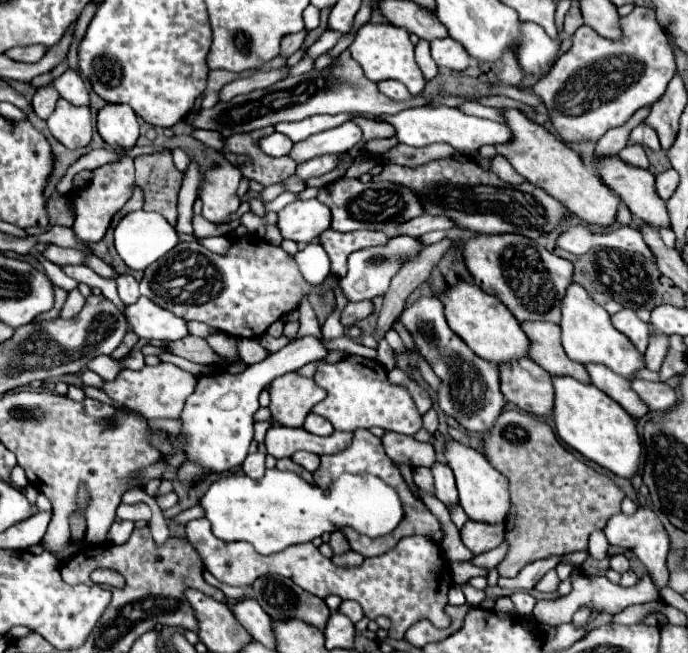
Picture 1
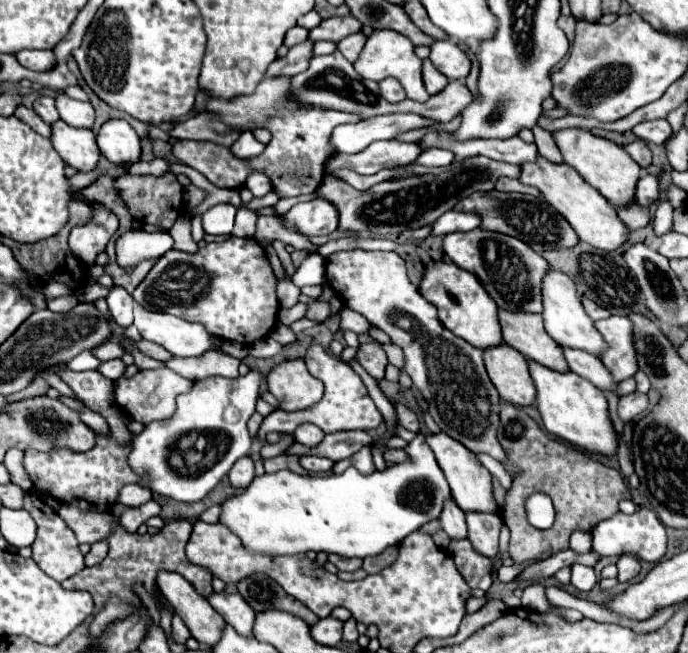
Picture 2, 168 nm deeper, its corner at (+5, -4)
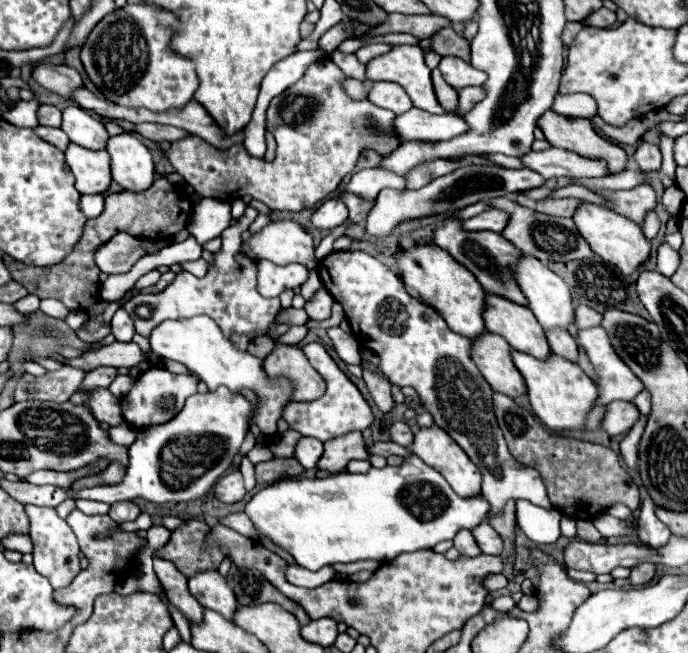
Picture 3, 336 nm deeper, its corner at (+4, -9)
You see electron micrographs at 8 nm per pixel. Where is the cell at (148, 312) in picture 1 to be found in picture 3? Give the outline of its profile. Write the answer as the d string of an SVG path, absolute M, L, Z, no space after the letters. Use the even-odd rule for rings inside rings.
M194 316L186 320L166 320L152 330L150 348L160 358L176 360L188 366L188 370L194 376L202 378L210 390L226 386L232 392L240 392L242 388L250 388L252 392L256 392L262 398L262 406L256 414L256 424L260 426L264 436L272 438L276 434L276 422L282 416L282 408L290 402L290 384L284 378L270 380L262 368L262 360L248 352L240 352L228 338L222 336L212 318Z

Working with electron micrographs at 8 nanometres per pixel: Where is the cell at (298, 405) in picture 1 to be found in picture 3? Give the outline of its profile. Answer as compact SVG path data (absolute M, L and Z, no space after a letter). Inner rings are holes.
M276 344L264 358L264 370L270 378L286 378L292 382L292 400L312 402L326 392L326 382L308 364L300 348Z

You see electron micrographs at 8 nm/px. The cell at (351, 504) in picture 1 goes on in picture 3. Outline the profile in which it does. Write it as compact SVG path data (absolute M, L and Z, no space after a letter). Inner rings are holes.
M410 454L400 466L386 466L382 470L370 468L366 474L330 474L326 478L288 478L278 480L258 490L246 504L246 516L252 520L258 538L268 538L286 550L296 564L308 570L320 570L336 562L350 564L358 560L390 562L398 554L420 548L434 548L442 540L452 540L460 528L472 530L486 520L490 506L482 496L460 498L450 488L446 478L426 466L418 456Z

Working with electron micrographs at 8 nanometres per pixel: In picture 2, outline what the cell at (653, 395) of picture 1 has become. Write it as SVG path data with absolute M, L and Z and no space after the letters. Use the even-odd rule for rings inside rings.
M631 393L619 399L619 417L623 423L629 423L633 417L637 417L647 407L647 395L643 393Z

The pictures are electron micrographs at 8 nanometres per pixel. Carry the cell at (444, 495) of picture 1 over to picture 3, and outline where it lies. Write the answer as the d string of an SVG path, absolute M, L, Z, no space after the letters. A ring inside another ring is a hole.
M466 528L458 530L458 536L454 536L454 548L462 556L478 556L480 554L480 548L476 546L476 540L474 540L472 532L466 530Z

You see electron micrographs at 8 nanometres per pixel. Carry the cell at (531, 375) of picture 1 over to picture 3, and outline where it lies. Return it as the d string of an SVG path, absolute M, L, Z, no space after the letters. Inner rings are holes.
M484 332L472 344L472 358L490 388L498 394L518 398L526 394L526 384L522 384L522 374L514 368L510 352L510 344L502 336L490 332Z

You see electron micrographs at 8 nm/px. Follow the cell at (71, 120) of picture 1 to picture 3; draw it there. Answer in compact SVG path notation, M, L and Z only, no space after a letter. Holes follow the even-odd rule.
M74 142L68 144L66 164L76 178L76 190L80 194L102 194L108 190L112 176L110 176L110 156L106 150L90 152Z

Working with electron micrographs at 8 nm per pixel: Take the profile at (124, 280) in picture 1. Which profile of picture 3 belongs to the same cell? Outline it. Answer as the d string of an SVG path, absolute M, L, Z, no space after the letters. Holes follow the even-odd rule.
M122 306L112 318L112 334L116 336L118 342L130 342L134 336L134 322L130 320L130 314Z

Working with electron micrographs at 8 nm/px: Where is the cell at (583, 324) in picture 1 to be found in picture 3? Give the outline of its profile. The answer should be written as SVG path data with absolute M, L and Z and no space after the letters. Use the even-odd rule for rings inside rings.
M526 256L518 262L516 270L516 282L522 288L524 296L530 302L530 310L534 312L536 320L540 322L540 326L546 328L566 328L570 330L570 326L576 326L576 314L574 314L574 306L572 306L572 296L570 296L570 288L568 284L550 268L546 268L540 260L536 260L534 256Z

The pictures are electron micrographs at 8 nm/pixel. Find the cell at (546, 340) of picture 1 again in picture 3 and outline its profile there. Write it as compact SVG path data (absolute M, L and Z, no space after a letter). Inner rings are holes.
M486 294L484 322L486 330L502 336L512 350L536 356L540 360L546 360L552 354L542 326L538 324L534 312L526 306L512 304L502 296Z

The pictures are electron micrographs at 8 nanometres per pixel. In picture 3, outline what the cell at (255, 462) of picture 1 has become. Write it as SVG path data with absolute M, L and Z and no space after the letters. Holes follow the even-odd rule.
M232 470L230 474L226 474L224 478L218 480L218 484L214 486L214 494L218 500L222 502L238 502L246 496L246 488L244 488L244 478L238 470Z

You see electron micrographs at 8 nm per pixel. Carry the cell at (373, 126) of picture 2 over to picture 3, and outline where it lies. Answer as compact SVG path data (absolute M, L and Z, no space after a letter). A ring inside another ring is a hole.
M418 108L408 110L402 116L394 118L394 134L398 142L408 140L450 140L462 132L466 132L466 122L454 114L430 114Z

